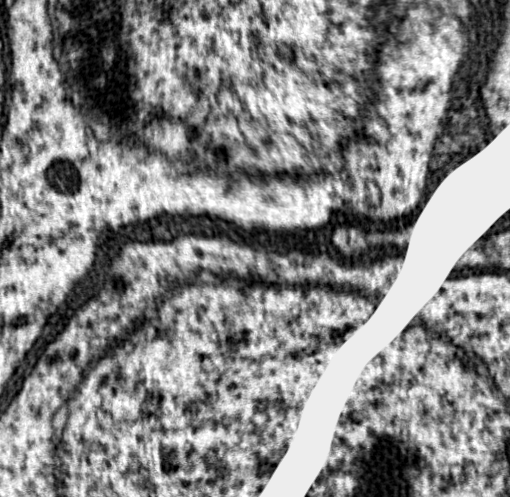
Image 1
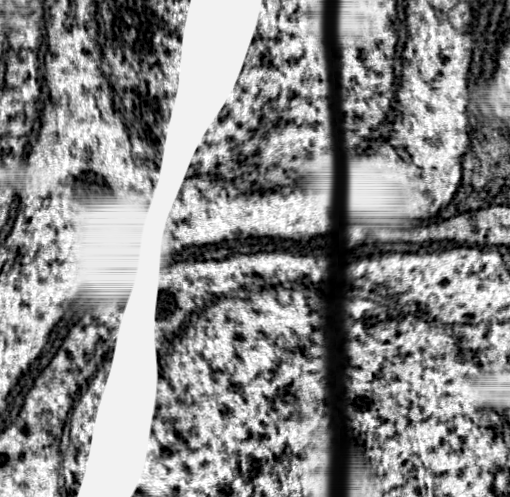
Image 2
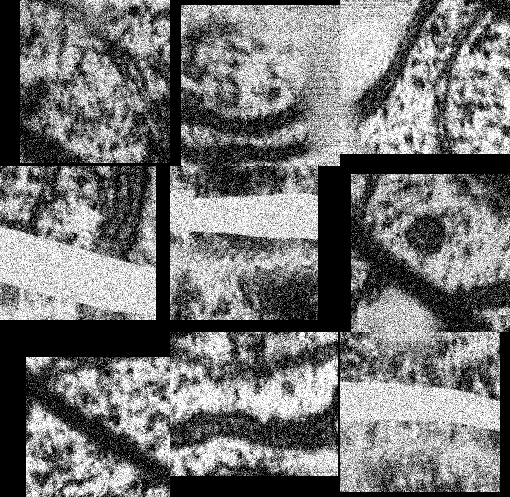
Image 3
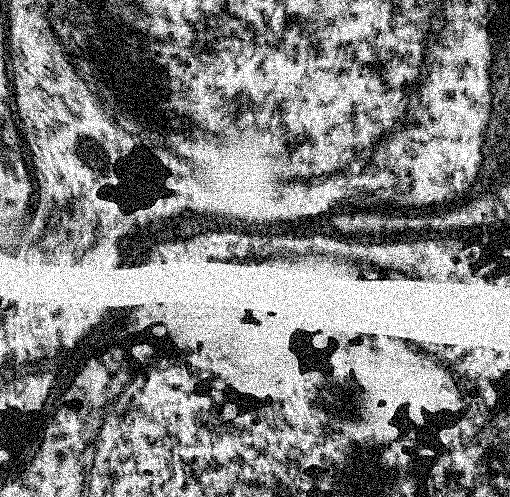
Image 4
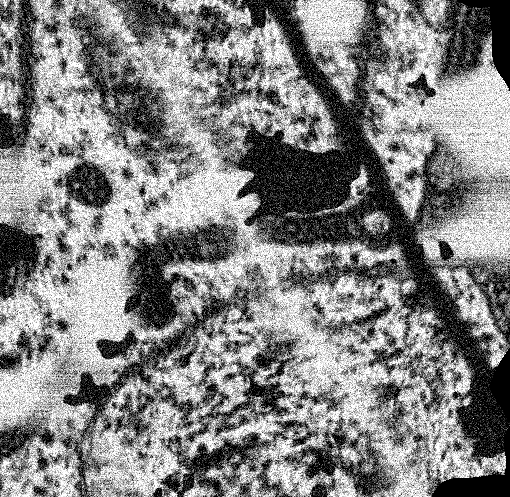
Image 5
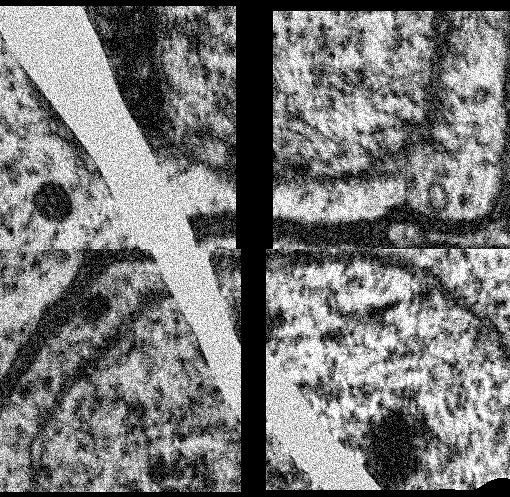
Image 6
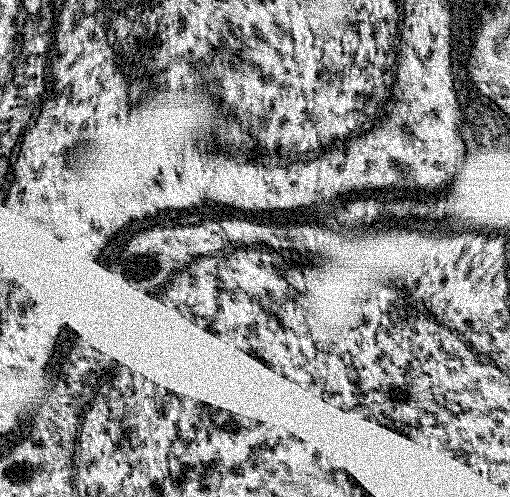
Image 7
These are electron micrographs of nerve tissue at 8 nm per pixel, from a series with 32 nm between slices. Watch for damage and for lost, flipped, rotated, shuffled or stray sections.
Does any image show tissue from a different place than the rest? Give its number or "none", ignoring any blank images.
none

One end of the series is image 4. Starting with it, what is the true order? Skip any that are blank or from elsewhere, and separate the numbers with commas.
4, 3, 1, 6, 5, 2, 7

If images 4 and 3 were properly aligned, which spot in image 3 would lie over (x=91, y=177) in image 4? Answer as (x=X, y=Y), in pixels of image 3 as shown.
(x=416, y=254)

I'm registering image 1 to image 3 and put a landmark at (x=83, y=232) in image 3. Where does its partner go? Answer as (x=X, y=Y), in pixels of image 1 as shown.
(x=441, y=76)

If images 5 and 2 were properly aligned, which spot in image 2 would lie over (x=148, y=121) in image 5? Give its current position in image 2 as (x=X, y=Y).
(x=149, y=135)

